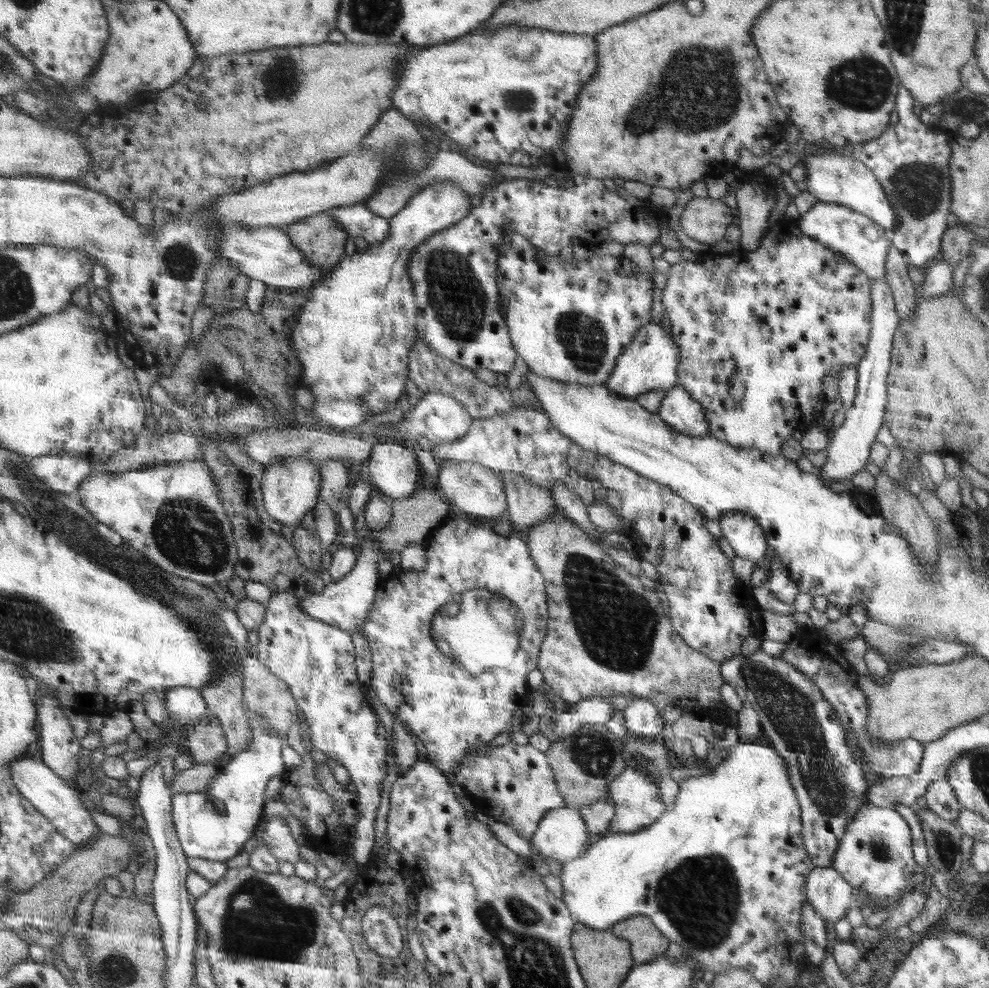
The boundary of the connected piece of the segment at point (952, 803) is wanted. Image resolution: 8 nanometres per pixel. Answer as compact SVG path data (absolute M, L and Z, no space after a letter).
M936 780L928 786L921 802L940 818L954 822L963 806L957 801L954 789L946 780Z

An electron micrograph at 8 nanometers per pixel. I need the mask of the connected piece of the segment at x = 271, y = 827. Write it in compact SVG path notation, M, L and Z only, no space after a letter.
M274 816L263 824L260 841L279 861L285 860L294 864L299 859L299 854L295 850L290 831L291 826L284 817Z

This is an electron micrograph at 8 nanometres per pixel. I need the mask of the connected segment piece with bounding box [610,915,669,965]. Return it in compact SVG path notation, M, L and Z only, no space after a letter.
M646 915L620 920L618 924L610 927L610 931L631 943L631 954L637 965L655 961L668 950L669 938Z

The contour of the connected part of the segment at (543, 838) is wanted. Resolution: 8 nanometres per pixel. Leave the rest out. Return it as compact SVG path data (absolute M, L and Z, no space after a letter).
M564 806L545 814L531 840L539 856L564 862L584 854L592 835L579 809Z

